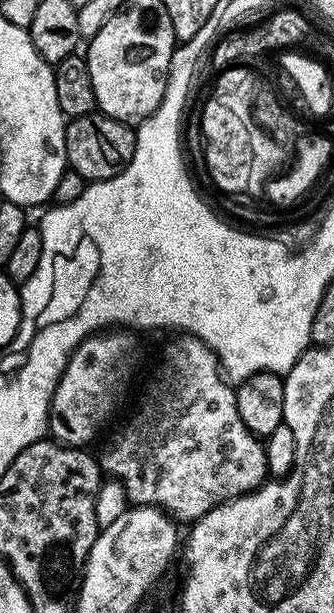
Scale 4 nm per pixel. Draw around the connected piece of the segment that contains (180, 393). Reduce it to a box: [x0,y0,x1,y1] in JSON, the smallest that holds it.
[98,333,268,521]

